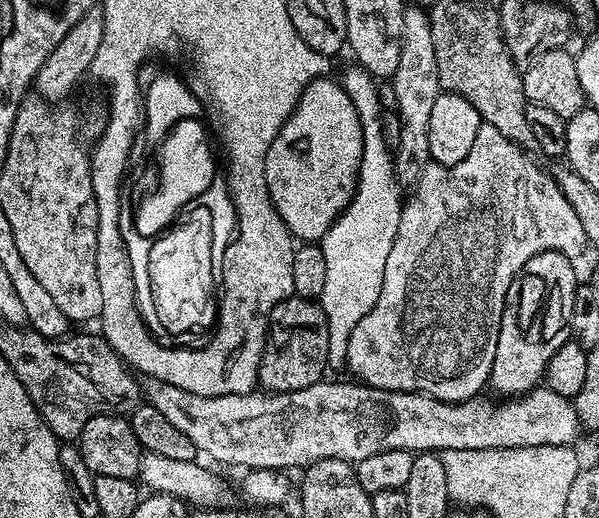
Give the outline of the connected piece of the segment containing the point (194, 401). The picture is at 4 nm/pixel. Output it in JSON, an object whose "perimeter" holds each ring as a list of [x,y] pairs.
{"perimeter":[[[146,378],[143,383],[143,395],[150,405],[159,409],[159,413],[163,413],[163,417],[167,417],[167,421],[171,421],[171,425],[176,425],[197,446],[197,450],[202,456],[210,455],[215,462],[226,463],[229,467],[276,471],[278,473],[289,469],[285,467],[304,469],[315,461],[323,461],[324,459],[346,459],[349,463],[356,465],[362,463],[367,457],[375,457],[375,453],[387,453],[391,449],[403,449],[414,453],[440,453],[447,449],[491,449],[492,447],[530,447],[531,445],[570,446],[576,444],[577,434],[582,434],[583,431],[577,411],[573,408],[572,398],[555,393],[548,385],[538,385],[533,390],[526,391],[520,397],[505,397],[497,401],[501,403],[492,403],[491,400],[485,399],[486,397],[464,399],[461,403],[448,403],[430,395],[421,395],[418,391],[388,391],[378,387],[368,387],[366,383],[356,381],[348,381],[349,383],[329,382],[322,381],[315,385],[307,385],[307,389],[299,389],[298,391],[266,393],[264,390],[254,389],[231,395],[200,395],[194,391],[179,389],[179,385],[171,385],[158,379]]]}

